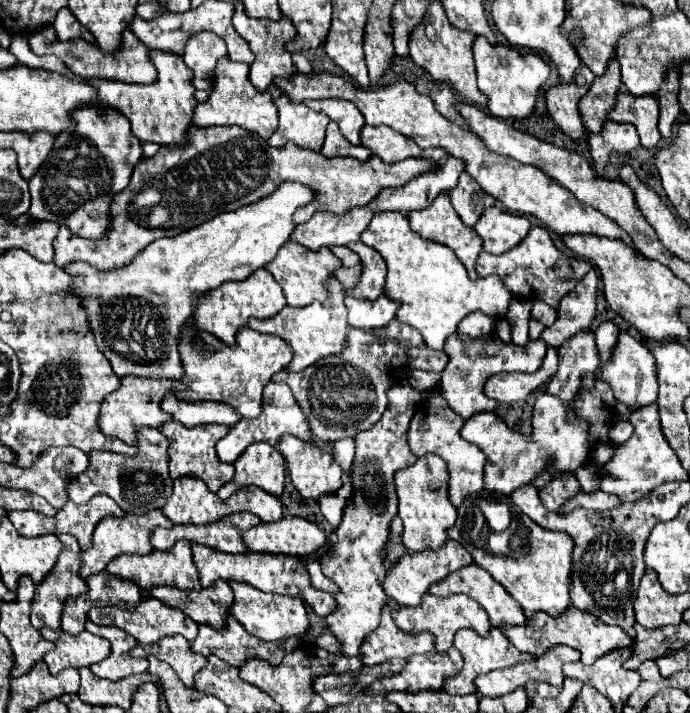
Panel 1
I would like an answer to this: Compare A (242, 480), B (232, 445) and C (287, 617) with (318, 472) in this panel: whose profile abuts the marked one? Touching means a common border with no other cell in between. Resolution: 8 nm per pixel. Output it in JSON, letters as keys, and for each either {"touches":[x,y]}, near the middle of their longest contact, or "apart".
{"A":{"touches":[284,460]},"B":{"touches":[296,437]},"C":"apart"}

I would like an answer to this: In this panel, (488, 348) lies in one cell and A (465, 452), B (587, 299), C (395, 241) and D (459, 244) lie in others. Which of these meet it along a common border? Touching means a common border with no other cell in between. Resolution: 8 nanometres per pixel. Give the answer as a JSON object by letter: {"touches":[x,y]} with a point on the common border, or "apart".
{"A":{"touches":[450,408]},"B":{"touches":[544,341]},"C":{"touches":[448,337]},"D":"apart"}

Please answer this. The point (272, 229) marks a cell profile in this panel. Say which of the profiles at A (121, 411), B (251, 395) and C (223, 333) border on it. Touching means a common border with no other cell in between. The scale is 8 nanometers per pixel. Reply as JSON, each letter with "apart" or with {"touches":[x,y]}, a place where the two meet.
{"A":{"touches":[151,377]},"B":{"touches":[180,352]},"C":{"touches":[220,285]}}

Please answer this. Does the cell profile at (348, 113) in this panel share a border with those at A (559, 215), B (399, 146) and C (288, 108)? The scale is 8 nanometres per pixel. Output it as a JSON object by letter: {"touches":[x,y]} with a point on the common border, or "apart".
{"A":{"touches":[342,99]},"B":{"touches":[359,134]},"C":{"touches":[316,111]}}

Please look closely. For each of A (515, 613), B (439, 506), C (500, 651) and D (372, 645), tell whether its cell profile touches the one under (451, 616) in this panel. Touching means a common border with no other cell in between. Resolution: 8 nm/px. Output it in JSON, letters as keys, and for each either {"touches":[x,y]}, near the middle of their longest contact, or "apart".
{"A":{"touches":[468,597]},"B":"apart","C":{"touches":[471,630]},"D":{"touches":[413,634]}}

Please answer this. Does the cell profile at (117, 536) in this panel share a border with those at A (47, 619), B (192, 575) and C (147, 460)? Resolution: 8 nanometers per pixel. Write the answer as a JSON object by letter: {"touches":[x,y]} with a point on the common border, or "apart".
{"A":{"touches":[81,567]},"B":{"touches":[127,554]},"C":{"touches":[142,514]}}

